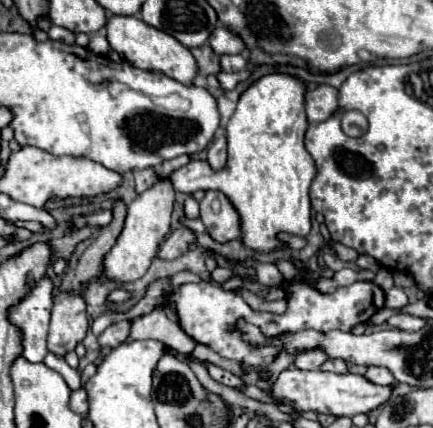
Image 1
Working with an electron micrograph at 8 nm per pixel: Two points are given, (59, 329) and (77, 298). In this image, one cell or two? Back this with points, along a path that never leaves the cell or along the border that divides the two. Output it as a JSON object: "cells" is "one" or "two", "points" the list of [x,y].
{"cells":"one","points":[[68,314]]}

